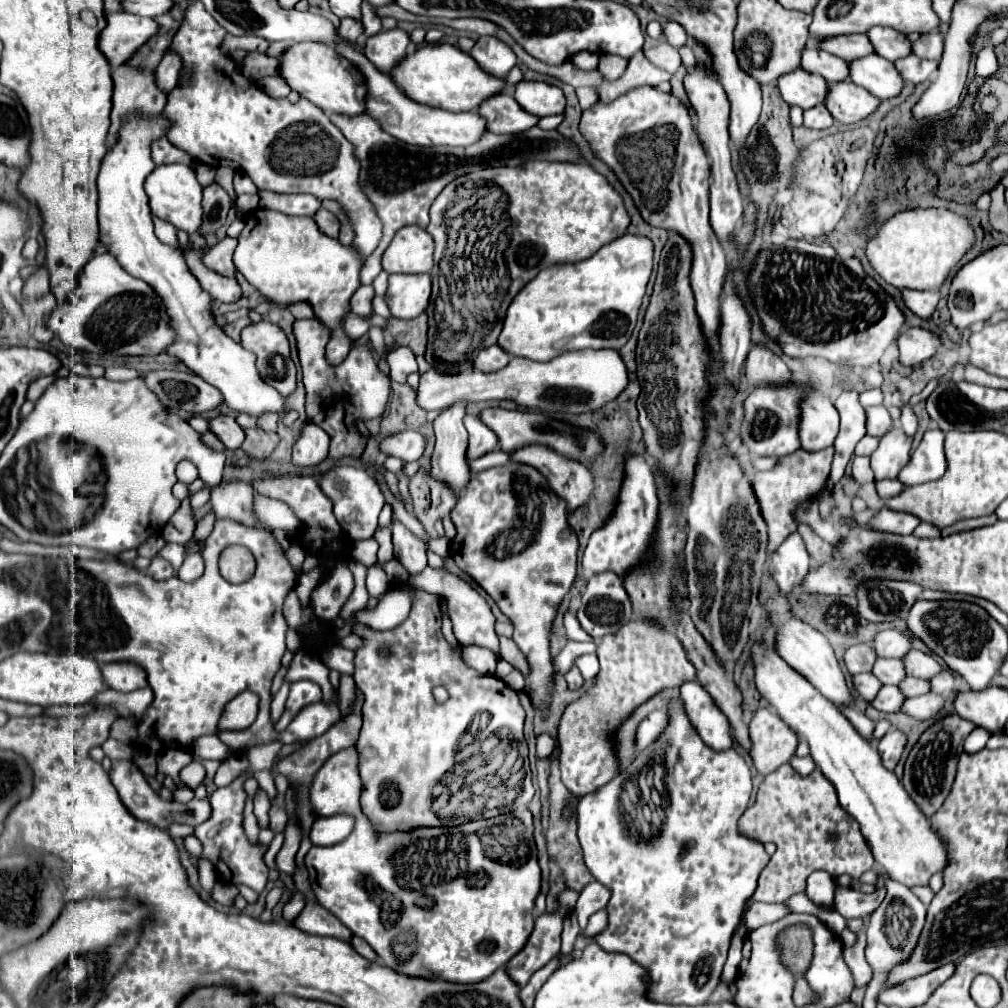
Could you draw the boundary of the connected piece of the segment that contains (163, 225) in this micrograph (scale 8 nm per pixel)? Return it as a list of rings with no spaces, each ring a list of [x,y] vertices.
[[[153,216],[153,224],[155,224],[155,234],[157,234],[157,238],[159,238],[163,244],[177,246],[177,230],[175,230],[169,222]]]

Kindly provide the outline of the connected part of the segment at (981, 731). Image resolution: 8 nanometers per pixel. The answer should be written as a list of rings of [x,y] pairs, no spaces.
[[[975,728],[969,734],[969,738],[965,740],[963,748],[965,748],[965,752],[977,752],[977,750],[985,748],[985,744],[987,744],[989,738],[991,738],[991,732],[985,732],[985,728]]]

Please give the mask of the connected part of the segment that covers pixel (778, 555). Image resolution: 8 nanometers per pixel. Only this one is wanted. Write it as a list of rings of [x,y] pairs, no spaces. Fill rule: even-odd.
[[[797,532],[789,534],[787,540],[771,554],[769,574],[777,582],[783,594],[789,594],[801,584],[803,576],[809,572],[809,554]]]

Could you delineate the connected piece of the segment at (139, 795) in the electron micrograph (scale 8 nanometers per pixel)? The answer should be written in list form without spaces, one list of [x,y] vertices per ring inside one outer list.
[[[117,760],[117,762],[113,762],[113,766],[111,766],[111,770],[109,770],[109,778],[111,778],[113,786],[117,788],[117,792],[119,792],[121,800],[123,800],[123,804],[129,808],[129,812],[131,812],[133,816],[137,816],[139,820],[145,820],[145,822],[149,822],[149,824],[153,824],[153,826],[159,826],[159,828],[163,828],[163,830],[167,830],[171,822],[181,822],[181,824],[197,826],[197,824],[205,822],[205,820],[209,818],[209,814],[211,814],[211,804],[209,804],[207,798],[205,798],[205,800],[193,798],[193,800],[187,802],[187,804],[179,804],[179,802],[175,802],[175,800],[173,800],[173,802],[167,802],[167,800],[159,798],[159,796],[153,792],[153,788],[147,784],[143,772],[135,766],[133,760]]]

